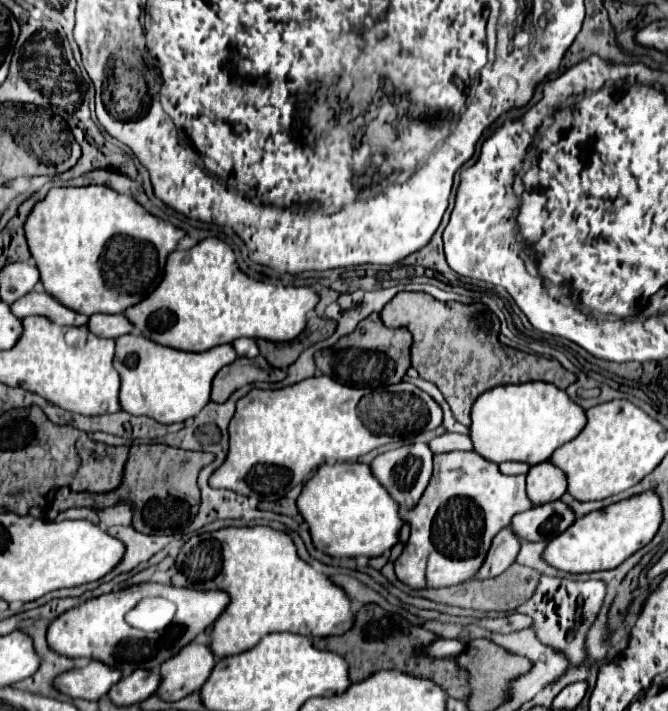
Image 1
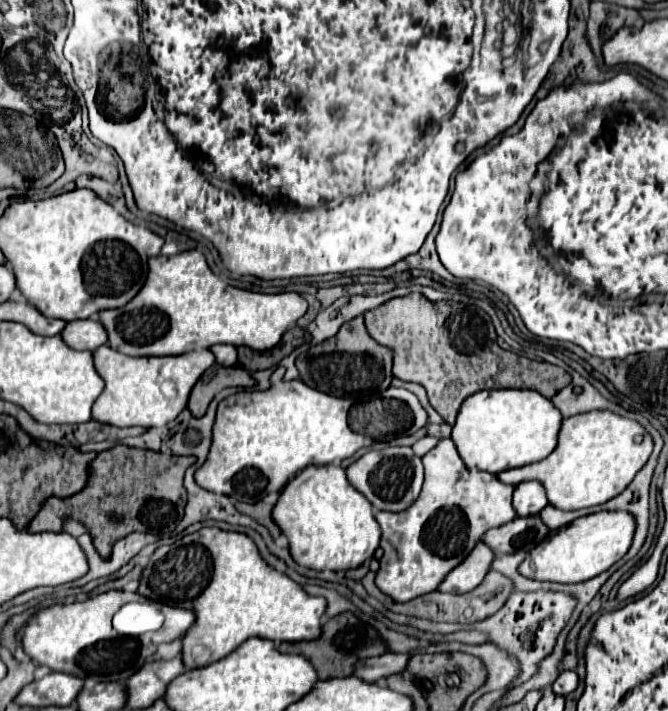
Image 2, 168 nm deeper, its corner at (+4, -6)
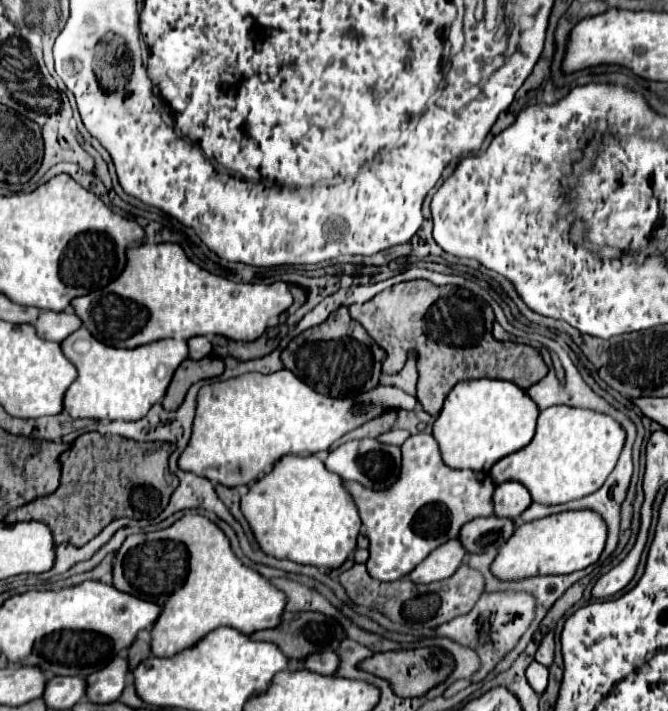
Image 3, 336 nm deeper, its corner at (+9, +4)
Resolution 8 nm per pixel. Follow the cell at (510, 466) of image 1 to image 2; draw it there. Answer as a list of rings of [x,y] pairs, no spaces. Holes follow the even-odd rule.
[[[594,410],[562,420],[558,446],[542,462],[504,470],[498,480],[516,486],[526,480],[536,480],[544,486],[548,502],[560,510],[580,510],[604,504],[620,494],[646,464],[652,452],[650,434],[636,422],[608,410]]]

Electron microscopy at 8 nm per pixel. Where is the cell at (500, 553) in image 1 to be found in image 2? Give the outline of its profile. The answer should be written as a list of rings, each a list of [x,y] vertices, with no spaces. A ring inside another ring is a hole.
[[[478,542],[470,556],[466,556],[466,562],[462,562],[462,566],[456,566],[456,570],[450,570],[450,574],[446,574],[442,586],[438,586],[438,592],[464,594],[468,590],[474,590],[488,574],[492,560],[494,552],[484,542]]]

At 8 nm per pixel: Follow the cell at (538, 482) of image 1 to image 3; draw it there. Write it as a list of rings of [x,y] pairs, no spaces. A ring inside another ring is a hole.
[[[503,482],[497,486],[497,494],[493,494],[495,514],[497,516],[509,516],[511,520],[519,520],[521,512],[529,508],[531,494],[525,486],[519,482]]]

